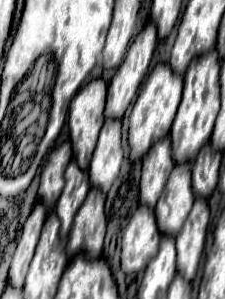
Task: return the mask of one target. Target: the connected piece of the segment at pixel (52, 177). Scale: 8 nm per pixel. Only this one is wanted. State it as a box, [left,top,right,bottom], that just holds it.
[39,142,71,210]

